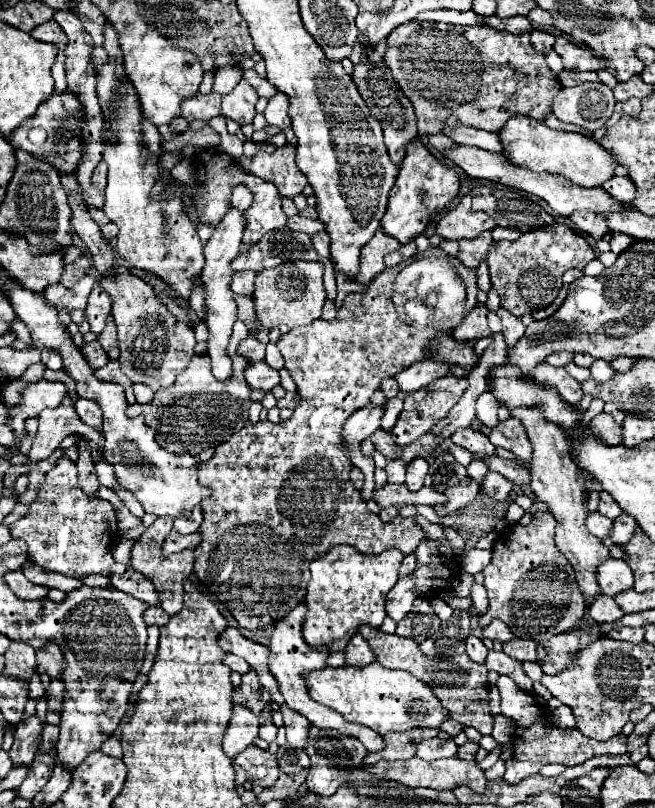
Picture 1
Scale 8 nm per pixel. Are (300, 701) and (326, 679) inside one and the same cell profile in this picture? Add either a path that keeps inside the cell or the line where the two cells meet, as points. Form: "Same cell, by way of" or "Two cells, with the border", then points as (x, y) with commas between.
Two cells, with the border (328, 667), (321, 670), (312, 670), (306, 674), (306, 686), (311, 699), (325, 707), (338, 711), (349, 723), (370, 727), (373, 731), (383, 736)

